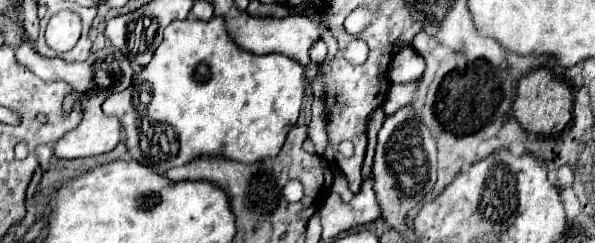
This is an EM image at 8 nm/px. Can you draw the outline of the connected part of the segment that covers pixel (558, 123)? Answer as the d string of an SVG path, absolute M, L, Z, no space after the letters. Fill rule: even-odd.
M538 68L518 82L512 110L522 130L532 132L536 136L560 134L572 120L572 90L562 80L556 80L546 68Z

